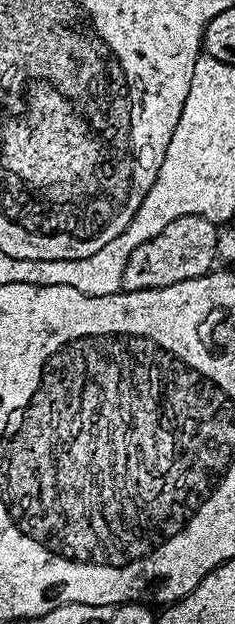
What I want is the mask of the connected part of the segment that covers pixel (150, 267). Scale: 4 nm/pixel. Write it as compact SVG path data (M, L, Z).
M202 216L175 218L155 238L143 242L131 252L127 266L123 266L121 286L124 291L155 290L163 286L175 286L175 282L200 280L208 272L214 271L217 260L218 225Z

